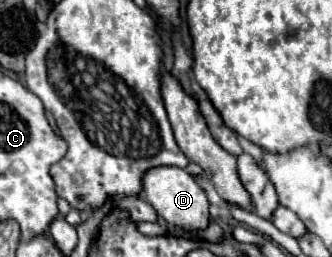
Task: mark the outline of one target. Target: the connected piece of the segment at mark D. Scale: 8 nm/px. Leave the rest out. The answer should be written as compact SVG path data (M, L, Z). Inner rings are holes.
M154 167L144 175L144 199L156 209L156 213L172 227L180 227L184 231L206 229L210 223L210 203L206 199L204 189L178 167Z

